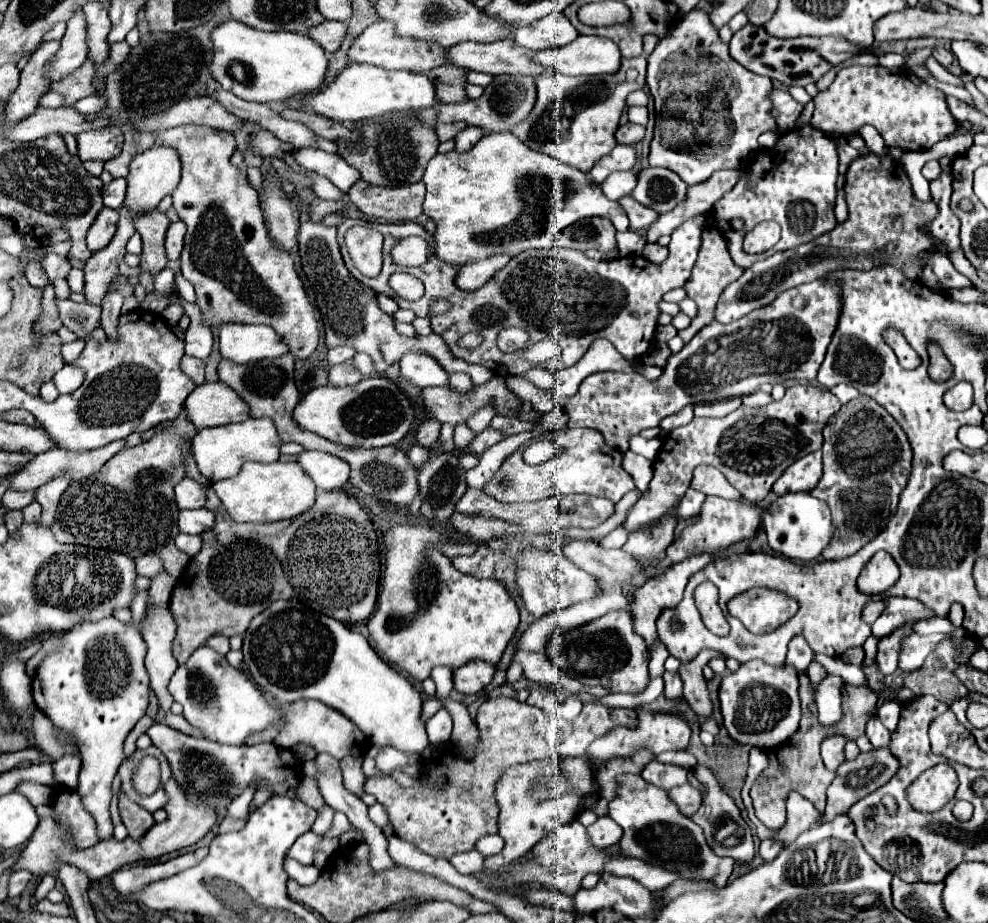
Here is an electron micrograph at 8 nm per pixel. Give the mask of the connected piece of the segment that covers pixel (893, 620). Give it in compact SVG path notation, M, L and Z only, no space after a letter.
M897 596L887 598L885 612L873 624L873 634L883 638L883 636L891 634L899 626L915 624L919 620L929 620L933 616L935 616L935 612L931 612L929 608L923 608L923 604L919 604L919 600L897 598Z

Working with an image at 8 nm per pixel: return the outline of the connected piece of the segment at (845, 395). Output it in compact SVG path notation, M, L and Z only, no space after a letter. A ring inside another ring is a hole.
M837 384L837 386L833 386L831 388L831 392L843 402L843 404L847 404L849 400L853 400L853 398L857 398L859 396L859 392L855 390L855 388L851 388L851 386L847 386L847 384Z

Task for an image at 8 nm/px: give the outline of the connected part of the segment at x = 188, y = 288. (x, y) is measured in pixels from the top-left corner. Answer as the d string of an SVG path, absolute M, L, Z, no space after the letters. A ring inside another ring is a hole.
M175 266L175 282L178 292L188 302L195 303L196 295L193 285L183 277L181 270Z

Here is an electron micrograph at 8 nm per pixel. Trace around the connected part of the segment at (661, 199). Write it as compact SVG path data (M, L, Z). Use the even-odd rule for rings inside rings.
M645 168L639 172L633 198L663 214L687 198L687 188L689 186L667 168Z

